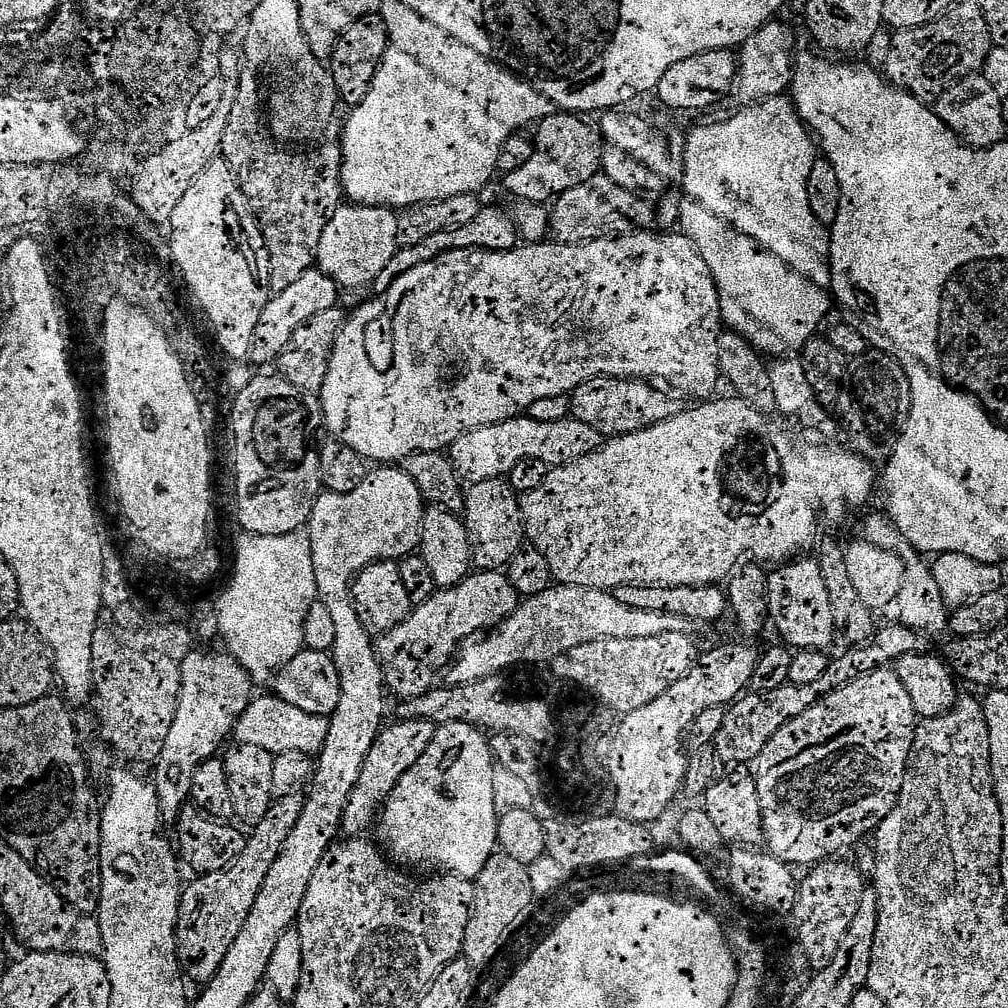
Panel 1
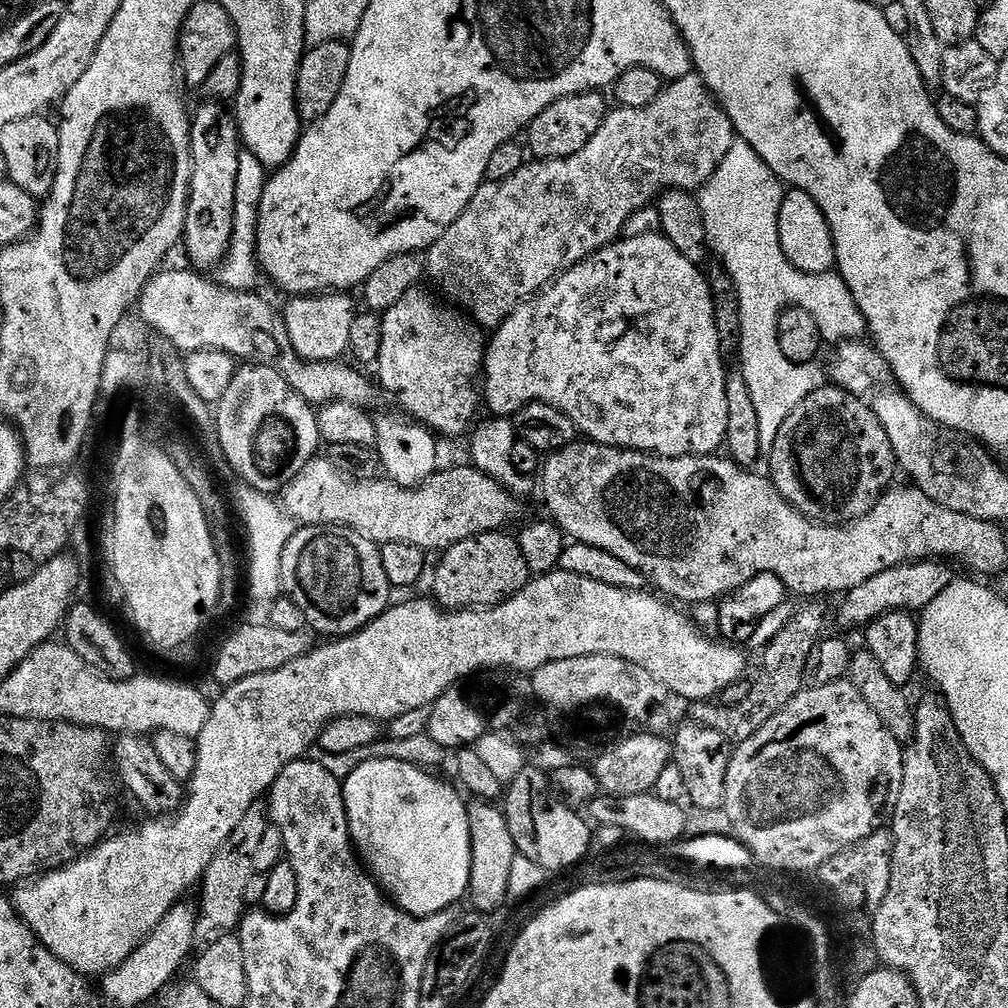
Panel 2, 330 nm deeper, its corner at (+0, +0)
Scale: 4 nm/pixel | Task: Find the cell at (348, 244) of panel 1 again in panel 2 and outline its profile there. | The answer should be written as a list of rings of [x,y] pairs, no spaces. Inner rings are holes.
[[[313,294],[289,299],[289,304],[282,308],[282,319],[290,334],[290,342],[302,360],[340,360],[343,352],[349,351],[350,328],[358,313],[358,308],[352,305],[348,294]]]

